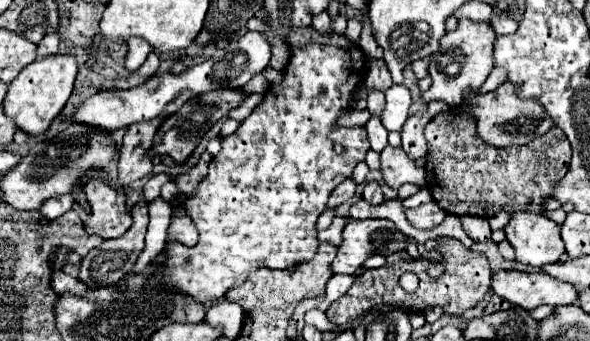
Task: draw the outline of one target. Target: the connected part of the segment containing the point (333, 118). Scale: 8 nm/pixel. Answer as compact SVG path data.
M314 27L292 29L288 33L288 47L290 59L283 70L284 79L280 84L272 84L262 103L240 123L236 133L222 139L222 149L210 161L208 175L198 185L198 193L186 201L186 209L190 209L190 217L200 233L198 243L194 247L166 243L170 257L158 271L158 279L204 305L216 303L228 289L242 285L250 271L260 267L290 269L314 257L318 249L316 219L326 209L330 193L352 175L370 149L364 127L340 127L334 131L340 113L352 109L354 95L366 81L368 67L362 49L344 35L322 35Z

